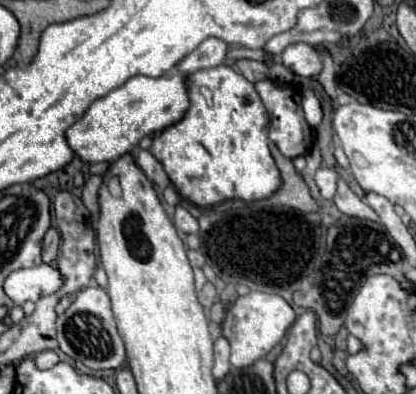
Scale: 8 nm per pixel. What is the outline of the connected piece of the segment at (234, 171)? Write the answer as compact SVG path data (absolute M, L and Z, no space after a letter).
M222 64L216 68L198 70L192 76L188 76L188 96L190 96L190 110L184 116L184 120L176 122L174 126L158 134L150 146L150 152L154 154L154 158L160 160L178 194L194 206L210 208L214 204L232 198L252 202L270 198L274 192L278 192L278 184L282 184L282 180L278 176L274 158L268 150L270 116L254 84L248 82L234 68Z

